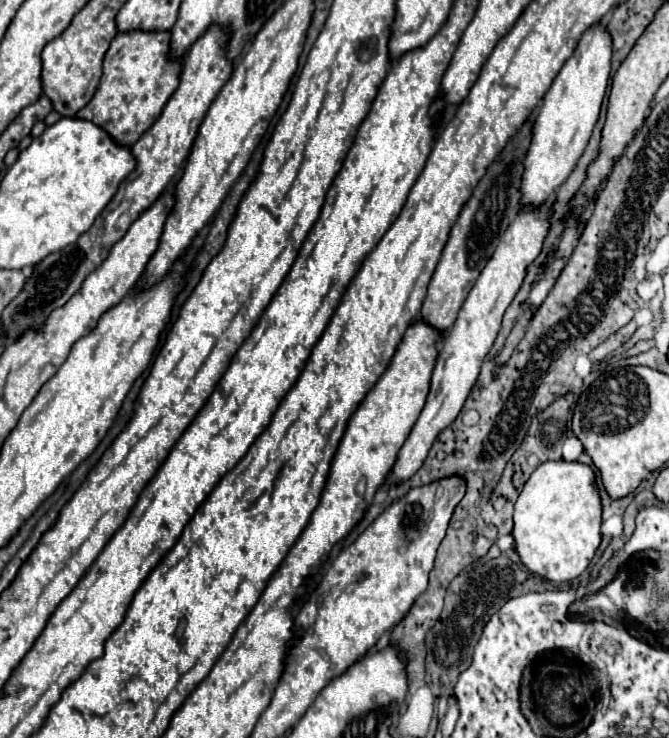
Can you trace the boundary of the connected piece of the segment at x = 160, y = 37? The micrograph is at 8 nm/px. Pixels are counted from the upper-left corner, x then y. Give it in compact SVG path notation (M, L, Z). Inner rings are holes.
M168 31L118 33L104 55L100 85L90 103L80 109L76 117L92 121L104 129L116 145L132 147L134 141L138 141L138 137L158 119L166 101L178 87L182 63L168 59L168 49Z

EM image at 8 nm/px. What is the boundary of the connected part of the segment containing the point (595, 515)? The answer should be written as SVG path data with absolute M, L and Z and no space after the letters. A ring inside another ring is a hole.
M546 461L524 483L514 505L516 553L524 567L550 581L570 581L590 565L602 533L602 505L594 471L582 463Z

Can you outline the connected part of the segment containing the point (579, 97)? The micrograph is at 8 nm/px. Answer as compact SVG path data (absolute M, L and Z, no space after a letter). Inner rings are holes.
M590 27L582 35L574 55L564 63L552 87L544 95L538 117L534 117L532 123L532 141L524 157L524 175L520 181L520 207L538 209L540 205L544 205L554 195L554 191L568 179L580 155L584 153L594 123L598 121L600 105L610 79L610 43L612 39L606 33L606 27Z

